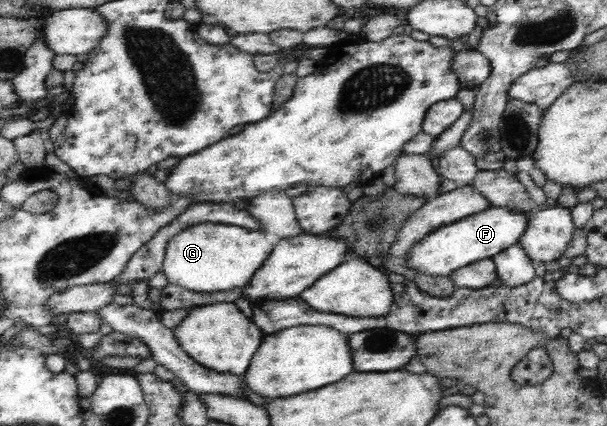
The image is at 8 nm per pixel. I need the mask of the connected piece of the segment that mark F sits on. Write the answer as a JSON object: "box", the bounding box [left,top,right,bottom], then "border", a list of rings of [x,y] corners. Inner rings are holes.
{"box":[407,207,530,276],"border":[[[486,207],[484,211],[475,212],[464,219],[449,223],[444,227],[435,229],[425,238],[418,240],[407,253],[407,267],[414,269],[418,274],[430,276],[450,276],[456,269],[466,267],[486,258],[492,258],[510,247],[513,243],[519,242],[526,226],[529,225],[530,213],[517,211],[512,207]]]}

